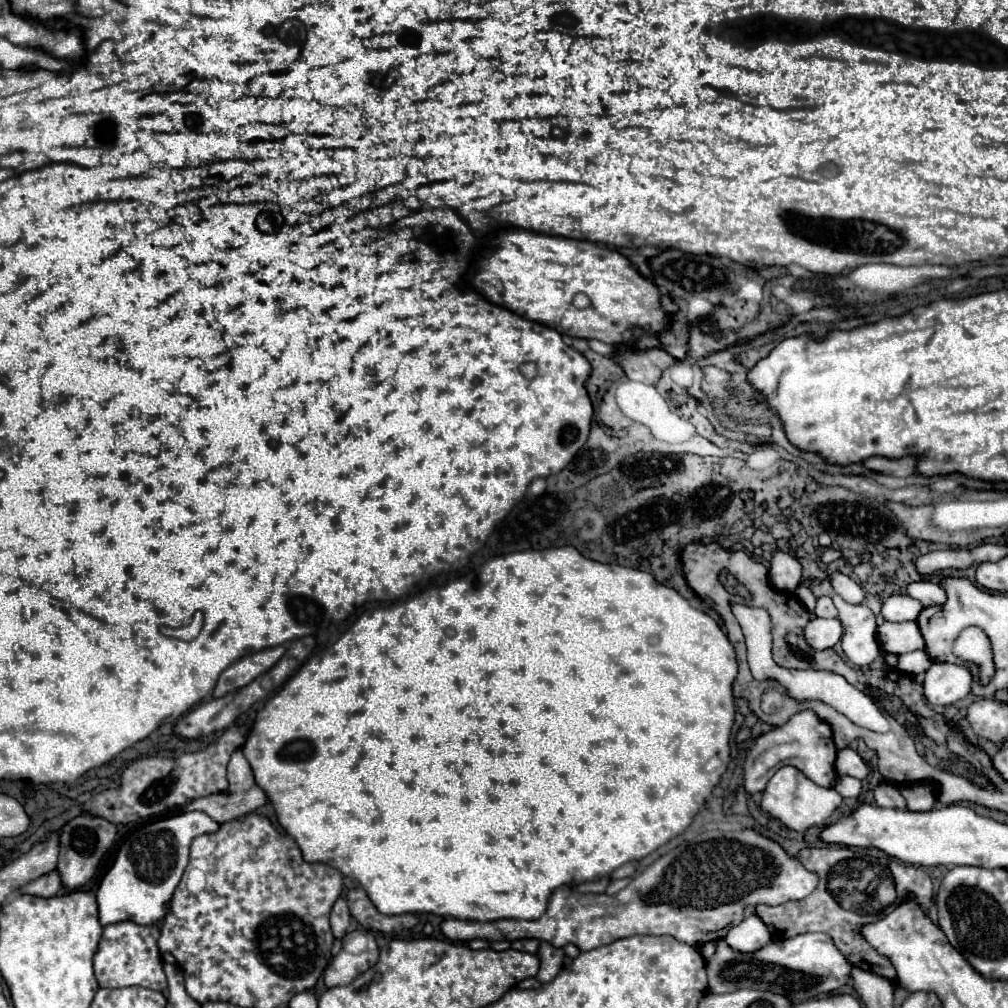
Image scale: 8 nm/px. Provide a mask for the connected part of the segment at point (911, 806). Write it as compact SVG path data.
M929 781L899 787L899 793L905 797L909 811L931 811L935 807L935 787Z

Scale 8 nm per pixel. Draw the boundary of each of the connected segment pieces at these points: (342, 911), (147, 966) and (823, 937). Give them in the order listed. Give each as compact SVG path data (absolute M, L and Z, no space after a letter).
M337 899L337 903L333 905L333 911L331 911L331 929L333 929L333 935L337 939L341 939L349 927L349 907L343 899Z
M133 921L107 925L99 941L99 951L93 957L95 977L97 977L99 987L117 989L117 987L141 985L147 989L163 991L167 987L167 979L163 973L163 961L157 947L159 935L161 935L159 925L137 925Z
M805 933L785 939L783 943L771 941L767 947L755 953L739 953L727 947L725 941L719 941L717 953L707 961L709 991L729 993L751 987L783 995L791 1003L817 999L819 995L837 991L851 977L851 969L853 965L843 957L827 933Z

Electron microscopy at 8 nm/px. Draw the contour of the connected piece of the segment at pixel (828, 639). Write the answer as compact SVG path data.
M813 617L805 627L805 641L813 649L829 649L841 639L841 635L843 635L843 627L839 619Z

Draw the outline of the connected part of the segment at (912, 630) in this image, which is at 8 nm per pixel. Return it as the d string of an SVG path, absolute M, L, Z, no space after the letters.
M883 623L879 627L879 643L885 653L909 653L915 649L925 649L923 635L917 623Z

